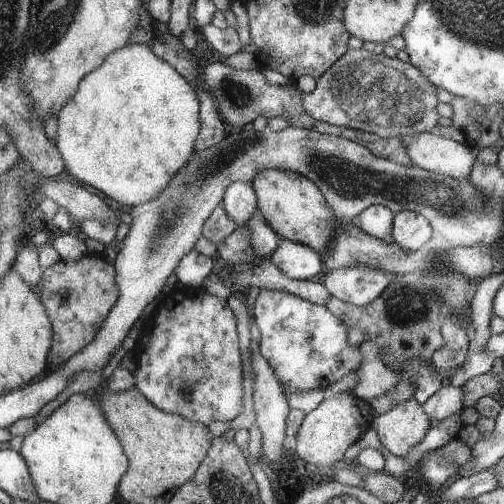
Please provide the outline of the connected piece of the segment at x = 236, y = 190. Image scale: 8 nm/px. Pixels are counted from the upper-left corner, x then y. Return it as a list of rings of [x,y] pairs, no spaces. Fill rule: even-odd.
[[[237,181],[227,189],[222,205],[239,227],[247,225],[259,209],[256,190],[248,182]]]

